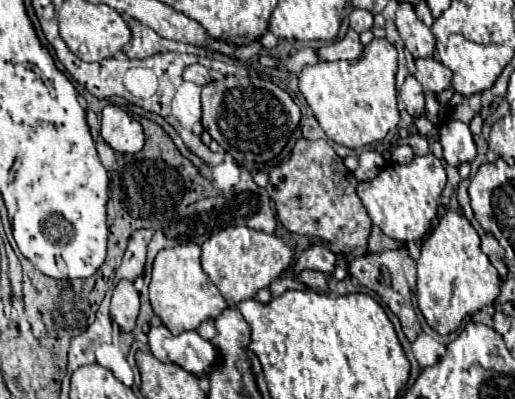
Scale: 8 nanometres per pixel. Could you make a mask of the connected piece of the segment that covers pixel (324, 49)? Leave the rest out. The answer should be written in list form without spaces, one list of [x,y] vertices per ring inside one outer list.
[[[349,28],[347,36],[343,40],[321,46],[317,50],[317,54],[321,60],[329,60],[329,62],[333,62],[333,60],[357,60],[363,54],[363,46],[361,46],[359,34]]]

